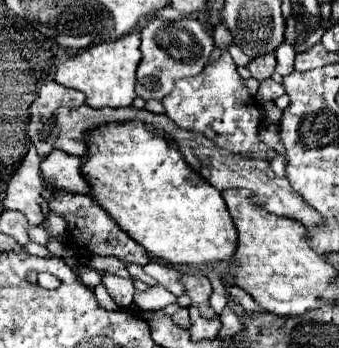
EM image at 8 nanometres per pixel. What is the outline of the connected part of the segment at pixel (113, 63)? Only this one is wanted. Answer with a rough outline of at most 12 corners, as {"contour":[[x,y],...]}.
{"contour":[[139,34],[87,48],[55,82],[91,108],[131,106]]}

